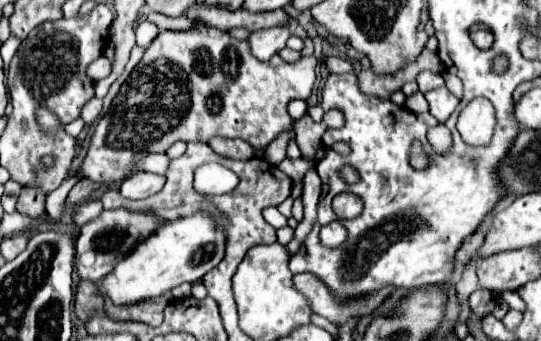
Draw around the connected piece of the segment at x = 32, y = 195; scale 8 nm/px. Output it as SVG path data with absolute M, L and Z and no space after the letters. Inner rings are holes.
M23 189L17 201L17 211L31 219L45 219L45 195L33 189Z

